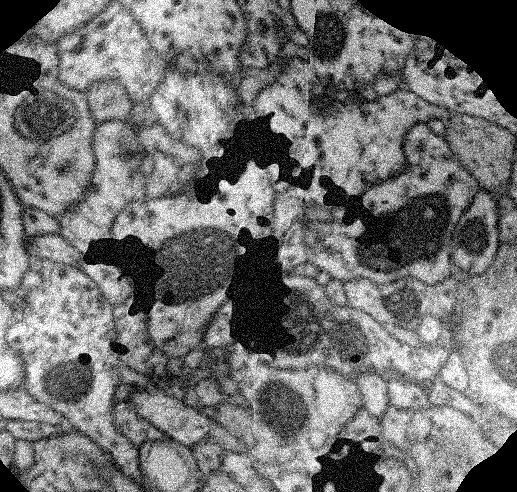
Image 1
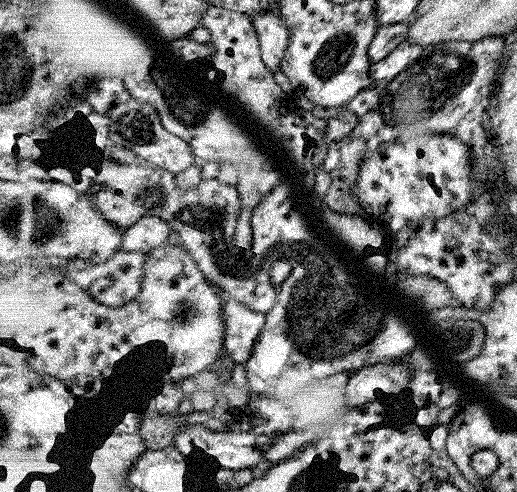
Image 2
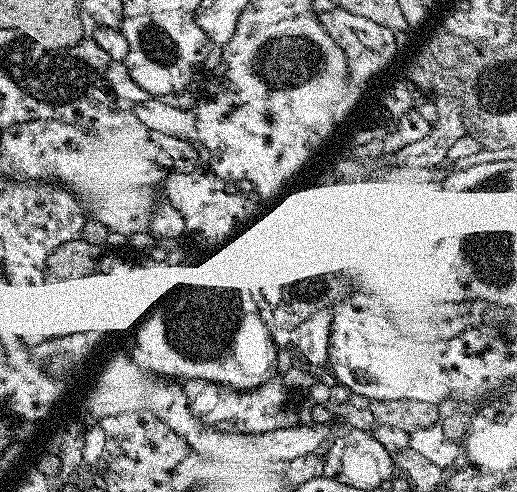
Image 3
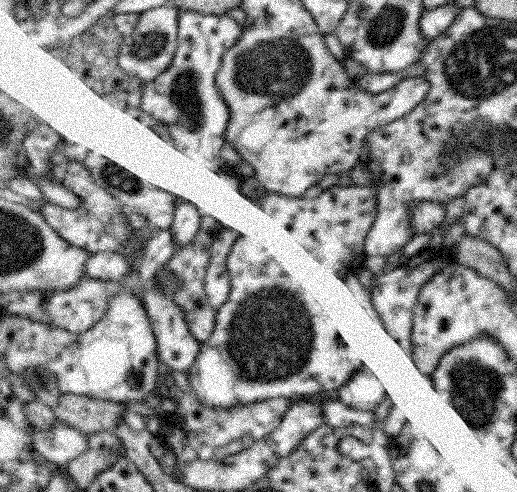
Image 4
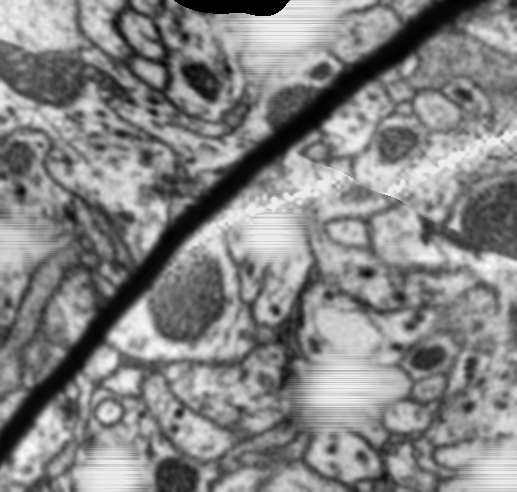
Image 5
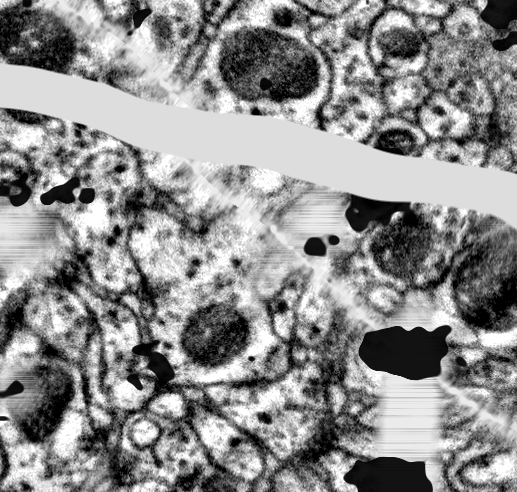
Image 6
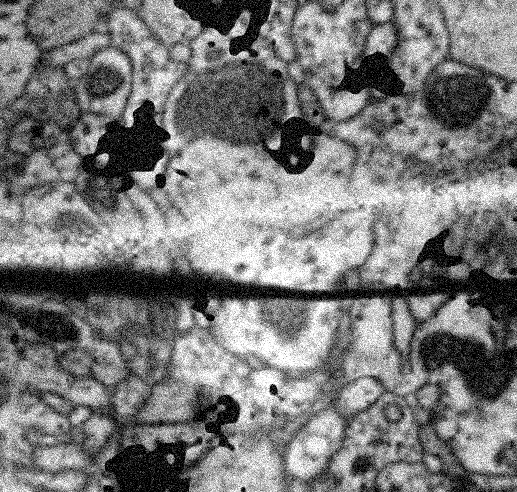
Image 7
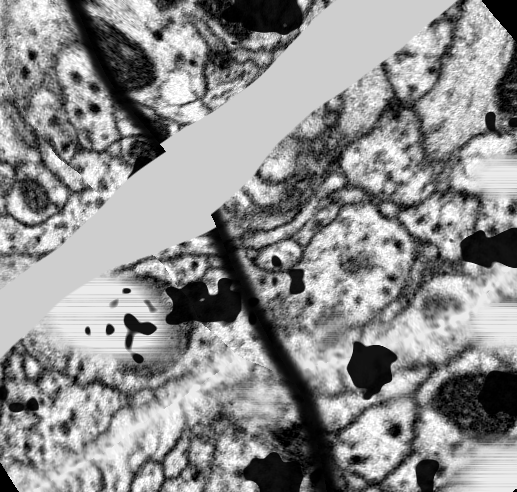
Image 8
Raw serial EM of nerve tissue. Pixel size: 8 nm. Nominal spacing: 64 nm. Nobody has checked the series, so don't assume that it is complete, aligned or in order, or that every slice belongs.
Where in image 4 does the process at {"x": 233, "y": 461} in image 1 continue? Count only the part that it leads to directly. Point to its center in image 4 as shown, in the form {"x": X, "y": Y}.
{"x": 63, "y": 443}

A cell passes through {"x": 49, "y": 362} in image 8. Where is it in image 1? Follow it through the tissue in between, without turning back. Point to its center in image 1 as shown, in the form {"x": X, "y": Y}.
{"x": 482, "y": 146}

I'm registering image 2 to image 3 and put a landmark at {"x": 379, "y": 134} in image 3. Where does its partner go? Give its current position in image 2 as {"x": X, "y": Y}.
{"x": 127, "y": 145}

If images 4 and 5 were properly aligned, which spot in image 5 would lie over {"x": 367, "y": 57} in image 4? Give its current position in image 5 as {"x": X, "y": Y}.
{"x": 221, "y": 106}

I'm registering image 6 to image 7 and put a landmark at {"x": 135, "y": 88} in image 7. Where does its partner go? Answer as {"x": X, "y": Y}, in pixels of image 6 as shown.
{"x": 365, "y": 51}

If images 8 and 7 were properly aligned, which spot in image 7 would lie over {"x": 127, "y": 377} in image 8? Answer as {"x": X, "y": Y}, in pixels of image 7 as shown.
{"x": 268, "y": 61}

